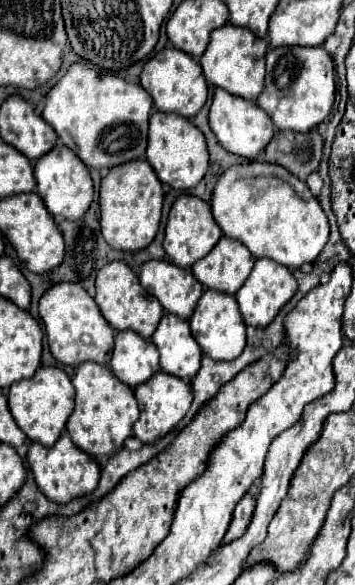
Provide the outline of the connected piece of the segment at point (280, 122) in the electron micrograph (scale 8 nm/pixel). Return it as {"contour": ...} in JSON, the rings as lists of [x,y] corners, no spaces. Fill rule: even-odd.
{"contour":[[[276,46],[266,54],[266,84],[256,104],[270,114],[278,130],[306,132],[316,128],[330,114],[334,94],[334,62],[322,46]]]}

